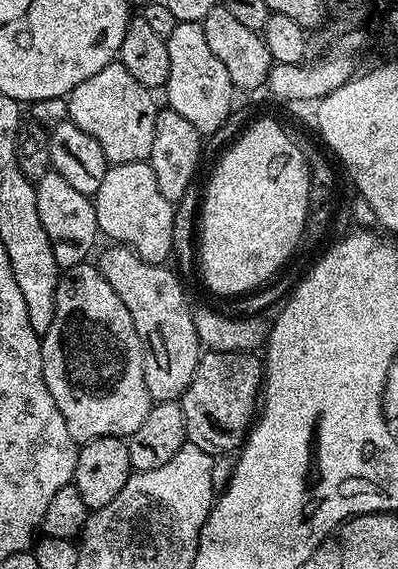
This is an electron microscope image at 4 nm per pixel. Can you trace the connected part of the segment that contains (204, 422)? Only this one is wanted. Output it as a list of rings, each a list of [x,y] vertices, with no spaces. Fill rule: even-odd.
[[[207,350],[205,353],[199,354],[198,364],[196,365],[196,373],[192,373],[192,381],[188,385],[188,389],[183,393],[180,400],[182,404],[182,412],[184,413],[184,425],[186,426],[186,437],[189,443],[196,445],[200,449],[204,449],[209,455],[217,456],[218,451],[237,452],[241,448],[255,418],[256,412],[260,407],[260,392],[264,382],[264,363],[261,358],[257,359],[257,354],[248,351],[212,351]]]

